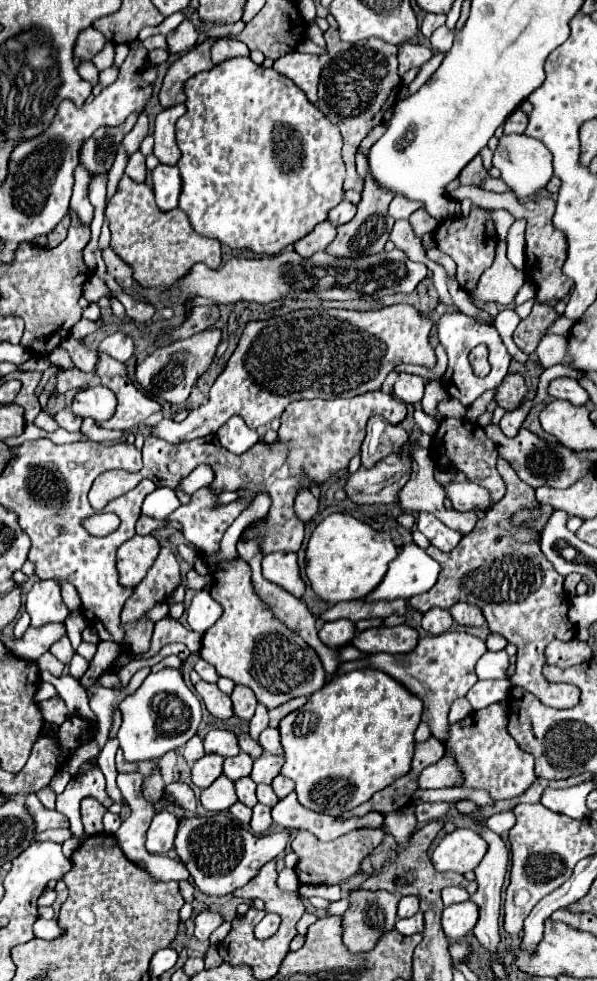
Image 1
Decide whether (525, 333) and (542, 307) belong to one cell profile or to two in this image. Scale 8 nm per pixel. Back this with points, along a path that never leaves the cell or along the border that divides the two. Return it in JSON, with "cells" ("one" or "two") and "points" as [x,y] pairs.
{"cells":"one","points":[[529,336]]}

